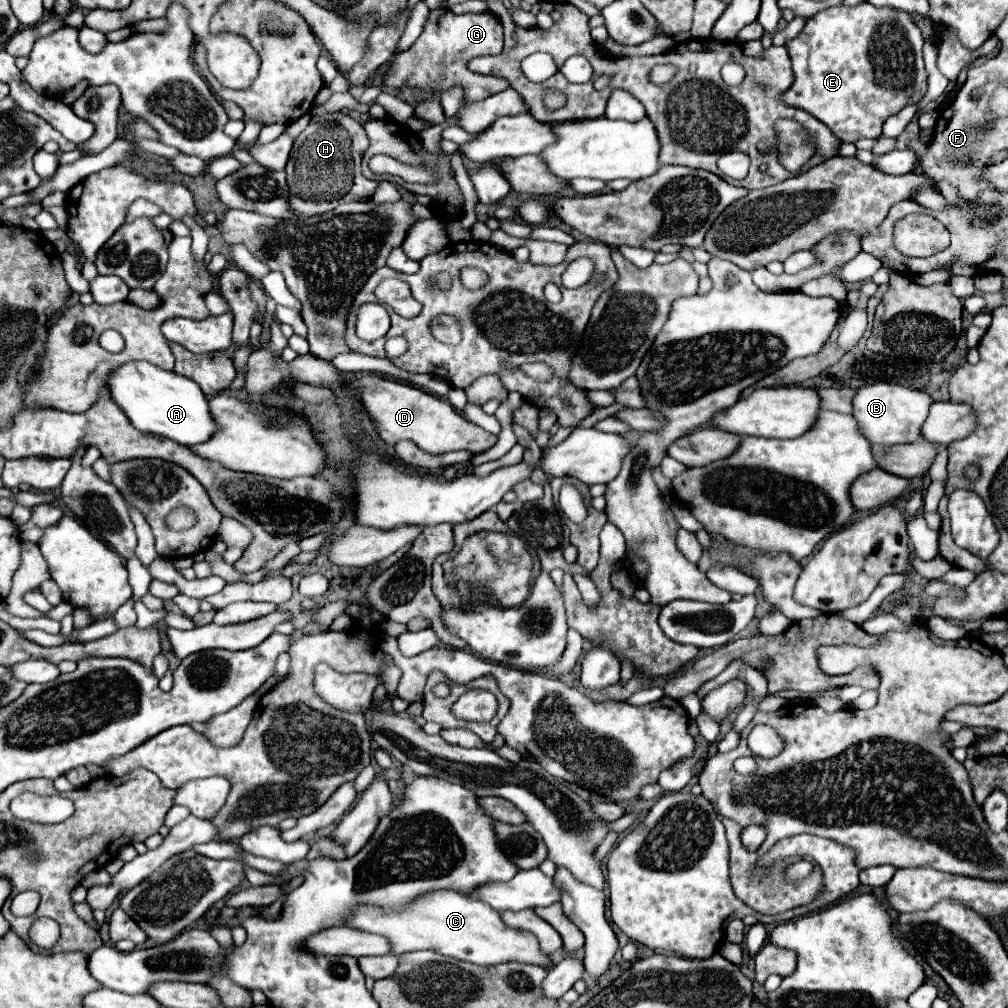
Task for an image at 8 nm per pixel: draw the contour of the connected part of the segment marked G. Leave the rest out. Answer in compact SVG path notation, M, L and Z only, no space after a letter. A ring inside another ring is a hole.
M438 8L432 10L428 16L428 22L424 26L424 32L420 34L420 38L410 46L410 50L404 50L400 54L396 54L394 62L390 64L390 70L384 76L384 84L392 86L392 88L400 88L402 84L410 84L410 86L420 86L426 88L428 92L432 92L434 88L438 90L446 90L454 84L460 84L466 92L466 100L482 100L488 98L492 94L498 94L502 90L506 90L510 84L502 78L496 76L484 76L484 74L476 74L468 70L468 60L476 58L476 56L496 56L502 52L502 24L494 14L454 14L450 10Z

